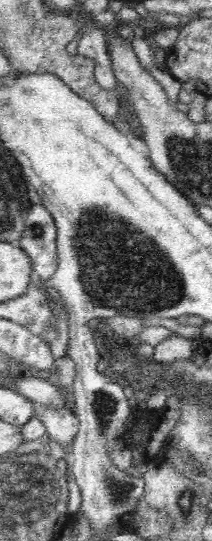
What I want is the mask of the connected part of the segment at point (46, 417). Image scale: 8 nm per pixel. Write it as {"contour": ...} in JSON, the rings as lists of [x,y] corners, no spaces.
{"contour":[[[34,404],[32,417],[40,420],[51,440],[60,444],[71,444],[78,431],[78,418],[68,407],[48,407]]]}

